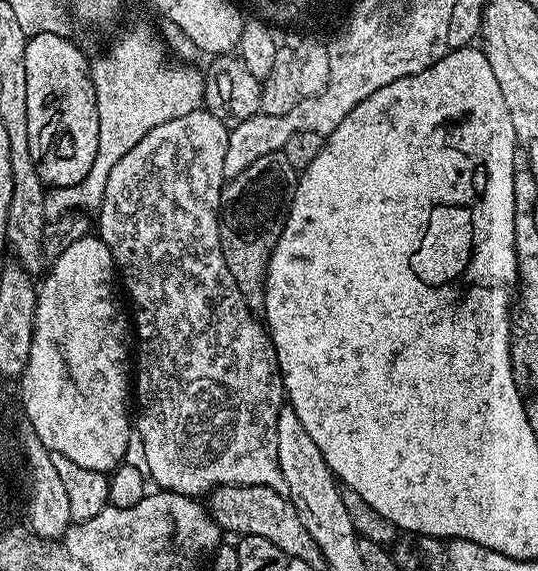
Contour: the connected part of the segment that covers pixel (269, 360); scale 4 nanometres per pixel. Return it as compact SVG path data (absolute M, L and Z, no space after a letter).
M203 107L190 111L190 115L182 115L178 119L170 119L154 127L154 131L150 131L141 141L134 143L134 147L130 147L130 151L126 151L126 155L122 155L118 163L114 163L110 179L106 179L104 201L98 210L98 235L112 253L112 264L119 280L124 280L124 289L132 300L130 317L134 322L134 337L135 340L136 337L140 340L140 346L137 349L135 346L134 349L134 429L140 433L145 447L147 476L151 480L153 477L160 484L157 486L169 493L208 495L220 485L265 485L276 490L284 489L282 467L278 463L278 415L286 405L284 381L280 378L272 339L268 336L265 326L252 318L255 317L253 310L249 309L242 299L234 283L234 275L230 275L230 267L226 267L226 259L220 246L218 210L220 190L223 189L226 180L224 164L229 132L229 126L214 119L214 115L210 115Z

